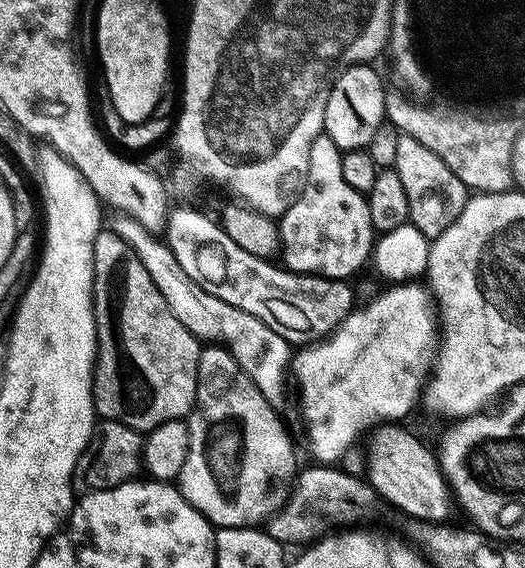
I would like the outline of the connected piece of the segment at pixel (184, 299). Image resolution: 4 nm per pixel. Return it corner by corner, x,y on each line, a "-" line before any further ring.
117,215
111,224
113,232
122,238
131,250
132,256
139,258
143,267
148,268
148,274
156,278
156,284
160,285
163,299
167,299
167,307
191,331
197,338
205,343
222,343
232,354
233,358
243,367
243,371
259,387
259,391
270,403
277,400
285,393
285,377
287,381
287,370
291,365
291,345
283,339
283,335
275,335
263,319
255,315
247,315
239,307
231,307
231,303
223,303
215,299
175,259
175,255
165,244
164,240
158,239
154,234
146,231
135,219
124,215

